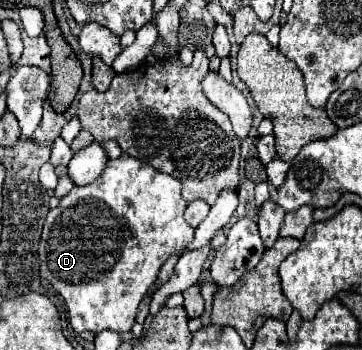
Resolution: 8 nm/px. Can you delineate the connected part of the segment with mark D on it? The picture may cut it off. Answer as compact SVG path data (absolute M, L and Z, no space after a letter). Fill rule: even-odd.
M128 154L110 160L104 172L88 186L74 186L60 206L48 212L44 222L38 255L39 274L64 298L68 310L68 322L74 332L128 332L134 326L138 304L156 282L162 264L192 240L194 228L186 224L184 208L186 200L180 194L180 180L154 170L138 158Z

